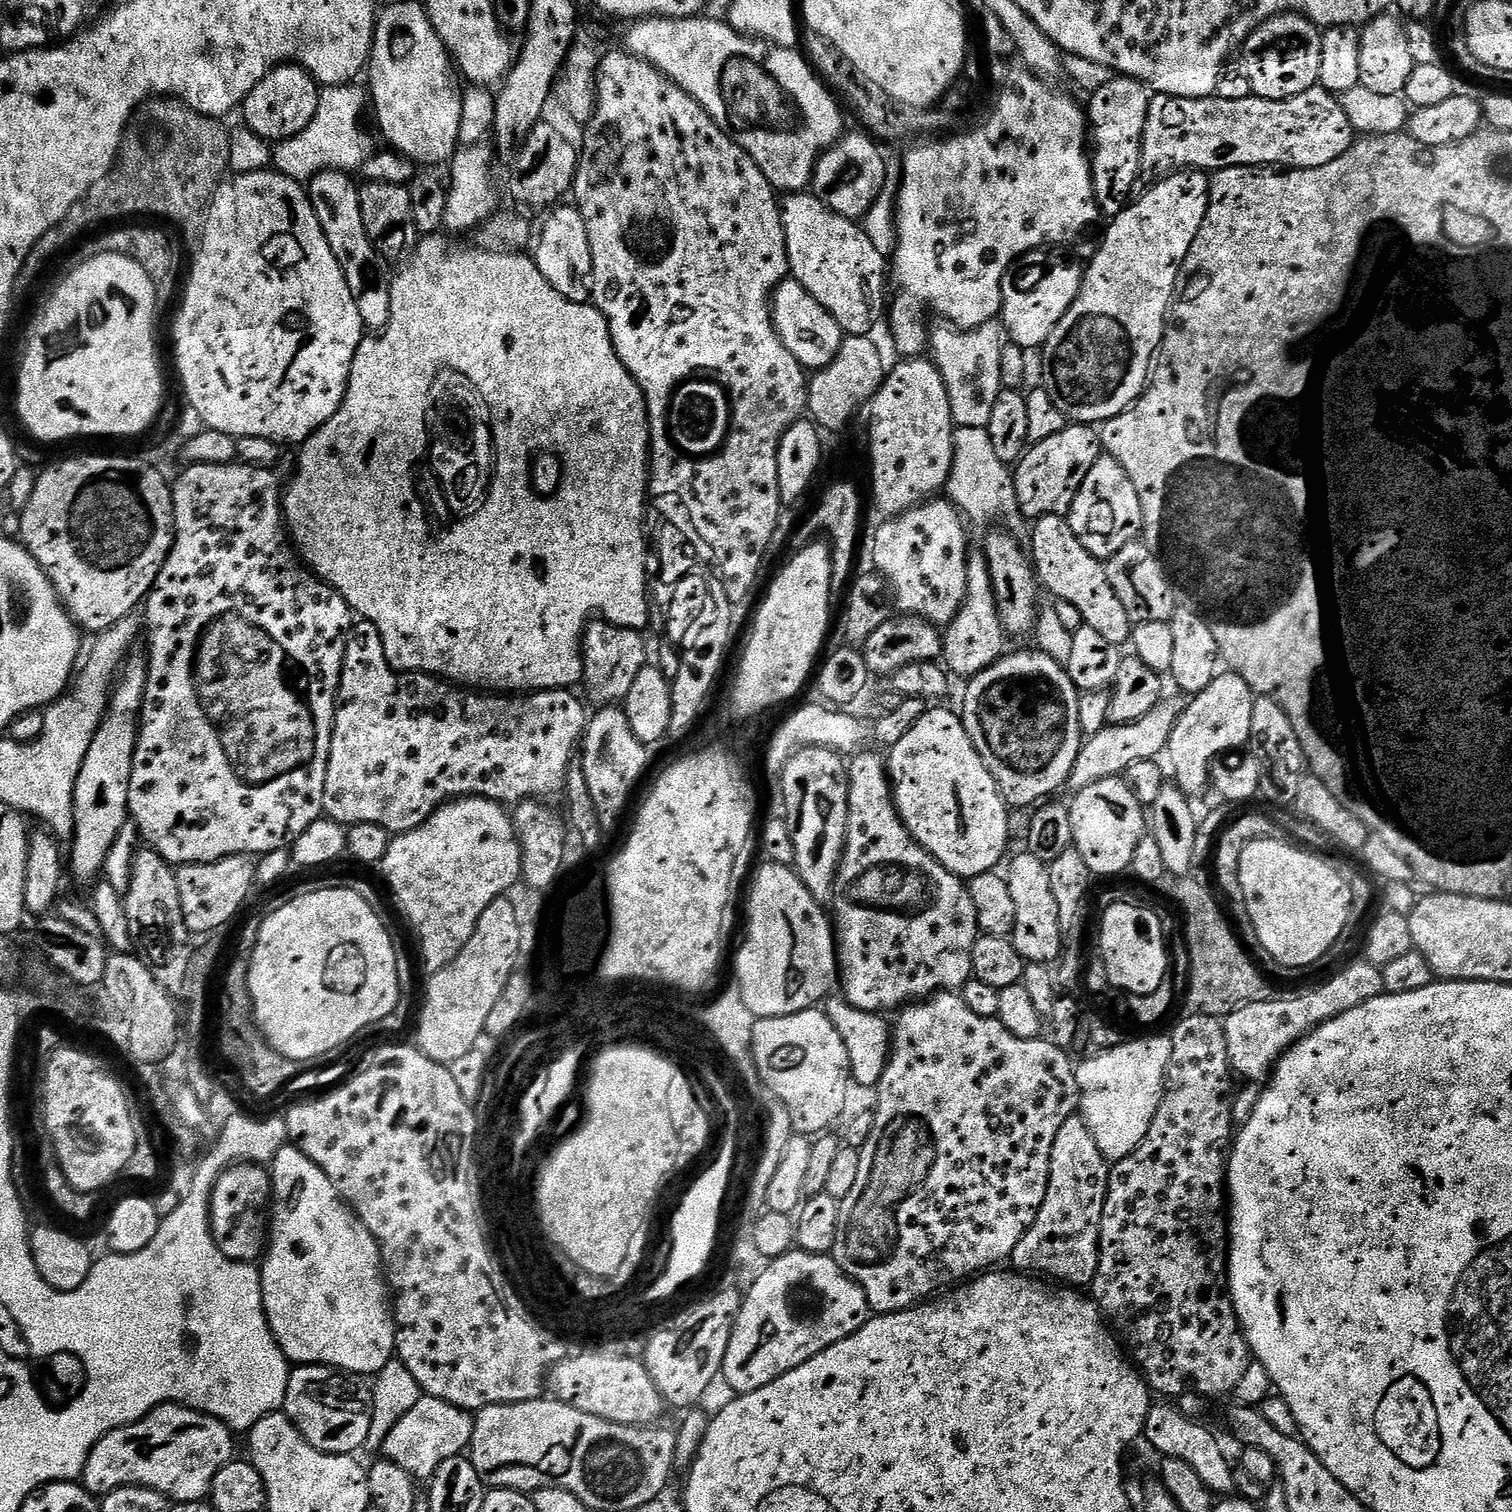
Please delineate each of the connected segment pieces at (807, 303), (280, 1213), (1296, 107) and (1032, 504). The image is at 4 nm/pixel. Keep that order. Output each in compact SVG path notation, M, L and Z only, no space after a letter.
M791 278L783 280L772 294L772 324L776 335L806 370L823 370L835 360L846 334L834 317L802 285Z
M285 1146L278 1150L270 1162L270 1235L266 1240L266 1255L259 1269L268 1325L284 1356L293 1365L327 1364L330 1368L338 1368L342 1372L354 1372L368 1378L381 1372L388 1365L388 1361L393 1359L396 1351L396 1322L393 1309L390 1307L390 1285L386 1279L386 1269L380 1255L380 1243L374 1239L368 1227L356 1217L356 1213L340 1197L334 1182L330 1182L330 1178L326 1178L324 1171L302 1149L295 1146Z
M1319 86L1285 100L1271 100L1255 94L1246 98L1222 98L1215 94L1182 98L1156 94L1148 102L1140 174L1145 181L1148 179L1148 182L1155 182L1181 170L1215 174L1223 168L1317 168L1326 166L1326 162L1334 162L1334 158L1342 158L1342 154L1350 150L1357 136L1341 97Z
M1065 426L1058 434L1025 451L1024 459L1014 468L1017 502L1020 504L1020 512L1023 517L1064 516L1071 512L1072 504L1076 500L1082 482L1086 482L1086 474L1090 474L1094 462L1102 454L1101 441L1098 439L1097 433L1095 436L1092 432L1095 431L1088 426Z

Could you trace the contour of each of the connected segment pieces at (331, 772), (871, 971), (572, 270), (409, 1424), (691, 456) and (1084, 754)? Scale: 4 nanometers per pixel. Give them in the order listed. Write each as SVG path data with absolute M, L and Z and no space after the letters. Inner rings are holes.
M360 618L352 625L346 646L344 665L340 671L340 690L336 702L336 721L332 727L330 742L330 758L326 770L326 790L324 791L324 816L336 820L345 826L370 822L374 826L382 826L390 834L409 832L422 826L439 808L457 798L480 796L483 800L495 800L497 804L515 806L521 800L533 798L559 797L564 790L568 778L568 767L574 762L575 754L581 747L584 734L588 730L590 712L584 709L585 701L572 696L571 691L533 692L531 694L480 694L472 690L461 690L443 679L431 674L401 674L391 668L386 658L386 650L382 646L380 631L375 624Z
M861 754L851 757L848 769L848 833L844 843L844 857L840 859L840 868L836 871L836 885L832 887L833 897L830 901L830 912L834 917L834 935L836 938L836 955L838 957L838 980L844 989L842 995L852 1003L852 1007L864 1012L888 1014L891 1008L899 1009L913 1002L919 1002L929 996L935 996L941 990L960 990L964 983L973 979L972 951L977 936L981 935L974 902L968 893L967 883L955 876L942 862L934 859L920 843L908 833L908 827L900 821L900 812L892 798L892 781L888 774L885 757Z
M556 206L547 213L548 221L544 229L539 229L540 241L535 241L536 252L534 259L538 270L570 302L586 304L592 299L592 251L590 238L586 234L586 222L582 218L580 209L575 206Z
M433 1396L421 1398L409 1412L402 1414L394 1426L384 1435L382 1452L387 1459L394 1461L417 1481L427 1481L446 1458L461 1455L472 1443L471 1411L447 1404Z
M711 381L685 383L678 388L672 399L672 406L668 409L666 430L670 433L669 447L682 454L682 458L692 464L704 464L718 458L718 454L722 454L722 450L728 444L730 412L729 397L721 385Z
M1155 710L1136 723L1109 726L1110 728L1102 729L1093 740L1085 739L1081 743L1080 753L1074 762L1074 770L1067 787L1079 790L1099 780L1116 778L1127 773L1128 767L1138 760L1151 760L1159 757L1159 752L1163 753L1168 747L1168 740L1171 738L1174 725L1172 716L1164 716L1160 720L1159 714L1160 712Z

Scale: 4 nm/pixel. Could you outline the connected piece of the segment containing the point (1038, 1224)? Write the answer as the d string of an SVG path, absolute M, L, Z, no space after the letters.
M1077 1114L1066 1118L1062 1130L1058 1130L1058 1138L1054 1138L1054 1150L1050 1150L1046 1202L1042 1202L1042 1210L1038 1210L1030 1230L1026 1230L1022 1242L1012 1251L1010 1264L1015 1271L1053 1276L1064 1286L1091 1285L1100 1261L1102 1210L1108 1193L1109 1171L1110 1162L1098 1148L1084 1117Z

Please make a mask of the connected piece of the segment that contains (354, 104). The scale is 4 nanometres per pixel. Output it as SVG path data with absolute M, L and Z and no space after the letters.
M356 82L338 84L325 87L321 91L316 117L310 122L310 126L306 126L306 130L302 130L297 136L281 140L275 145L272 153L272 164L275 171L281 172L291 180L311 182L319 172L339 170L352 174L355 173L355 168L356 171L363 169L364 163L374 154L374 147L372 148L371 138L360 129L360 115L364 112L364 104L366 108L366 92L363 87L360 89L358 85L359 83Z

